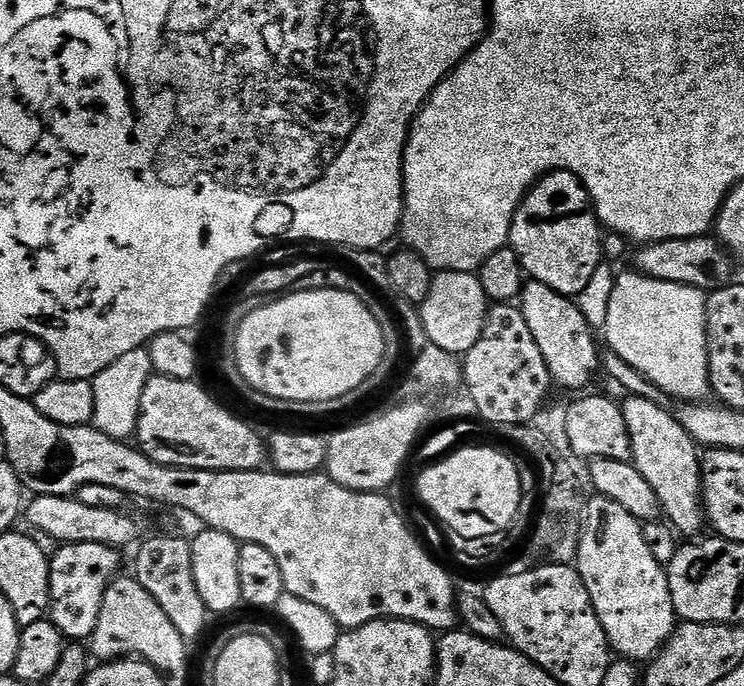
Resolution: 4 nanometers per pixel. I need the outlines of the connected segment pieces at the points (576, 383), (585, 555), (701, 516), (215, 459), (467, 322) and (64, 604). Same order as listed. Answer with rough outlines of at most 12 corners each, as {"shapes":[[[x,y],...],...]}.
{"shapes":[[[531,279],[518,307],[551,381],[584,387],[594,330],[569,297]],[[610,498],[574,567],[611,651],[647,662],[678,627],[665,565]],[[628,396],[631,463],[677,533],[706,524],[702,456],[664,404]],[[155,374],[135,439],[175,468],[254,472],[260,437],[200,382]],[[436,272],[427,343],[469,352],[490,301],[476,272]],[[59,545],[50,556],[48,616],[84,642],[121,575],[117,549]]]}

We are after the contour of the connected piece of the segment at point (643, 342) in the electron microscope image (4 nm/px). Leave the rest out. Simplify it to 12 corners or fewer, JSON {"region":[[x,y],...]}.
{"region":[[705,293],[612,299],[608,345],[665,397],[704,402]]}

